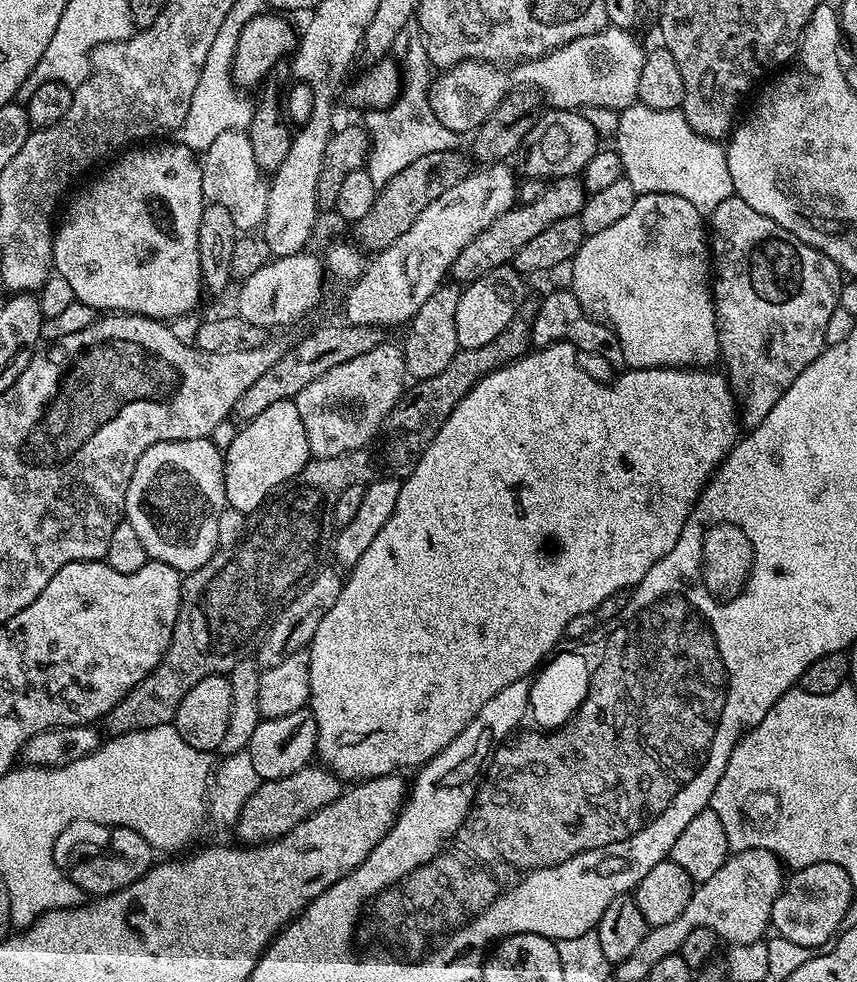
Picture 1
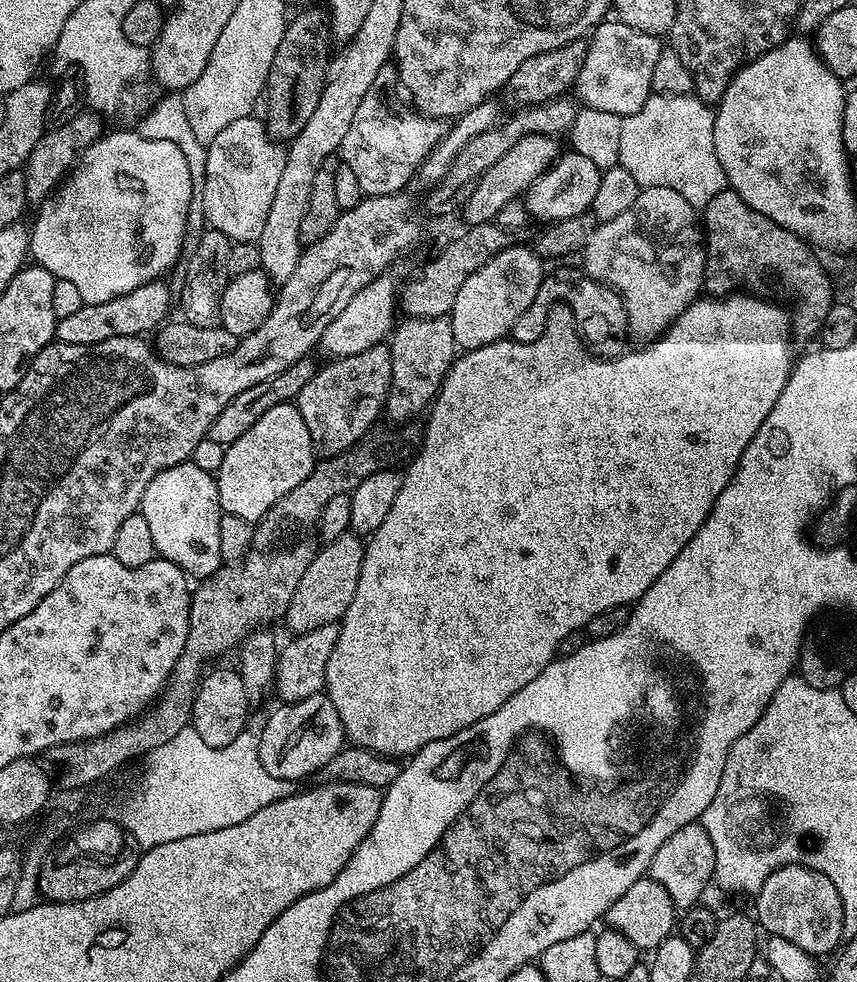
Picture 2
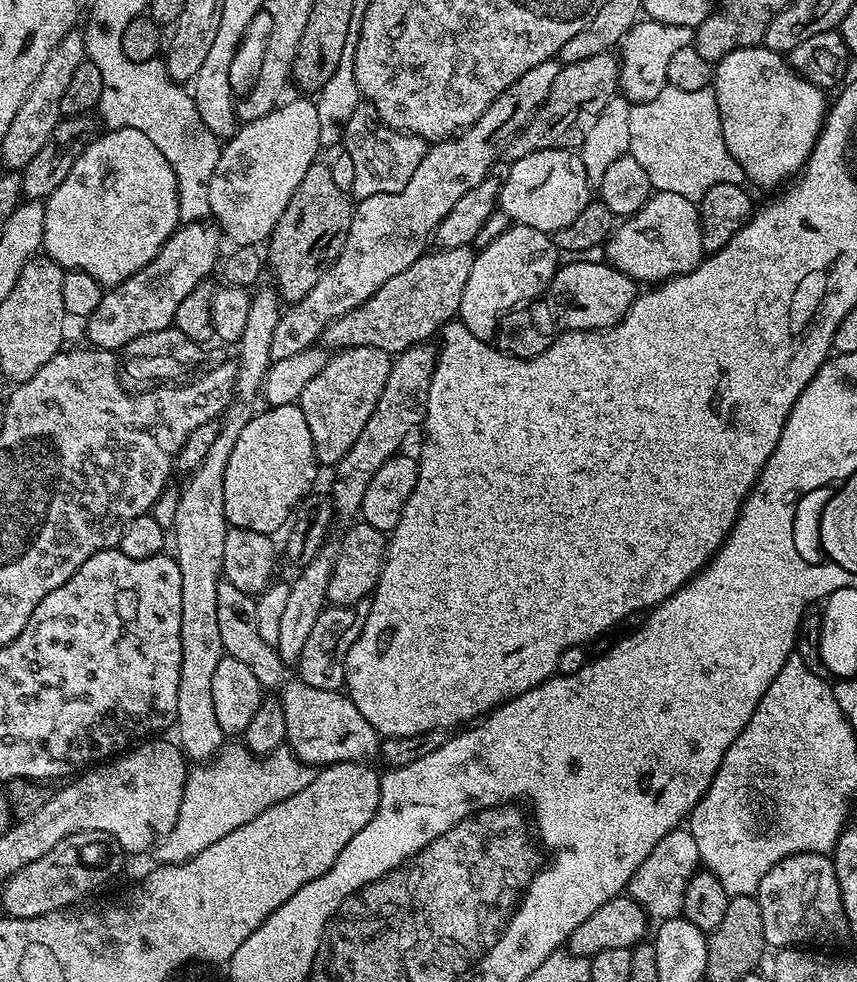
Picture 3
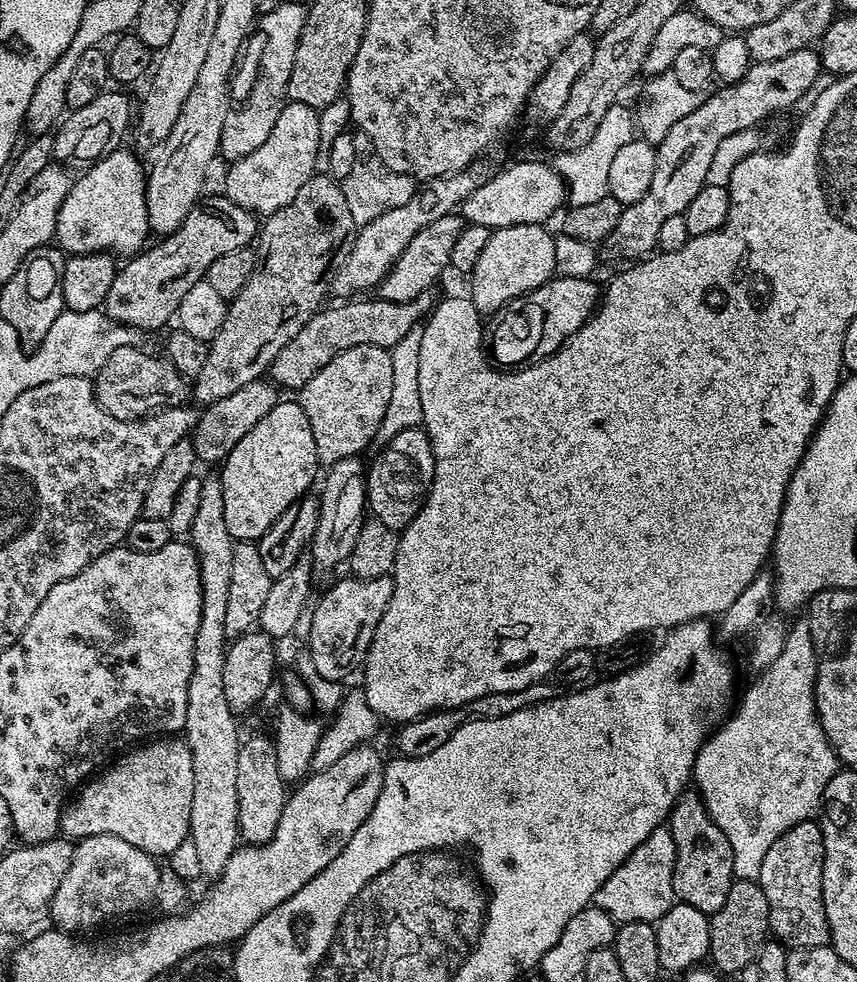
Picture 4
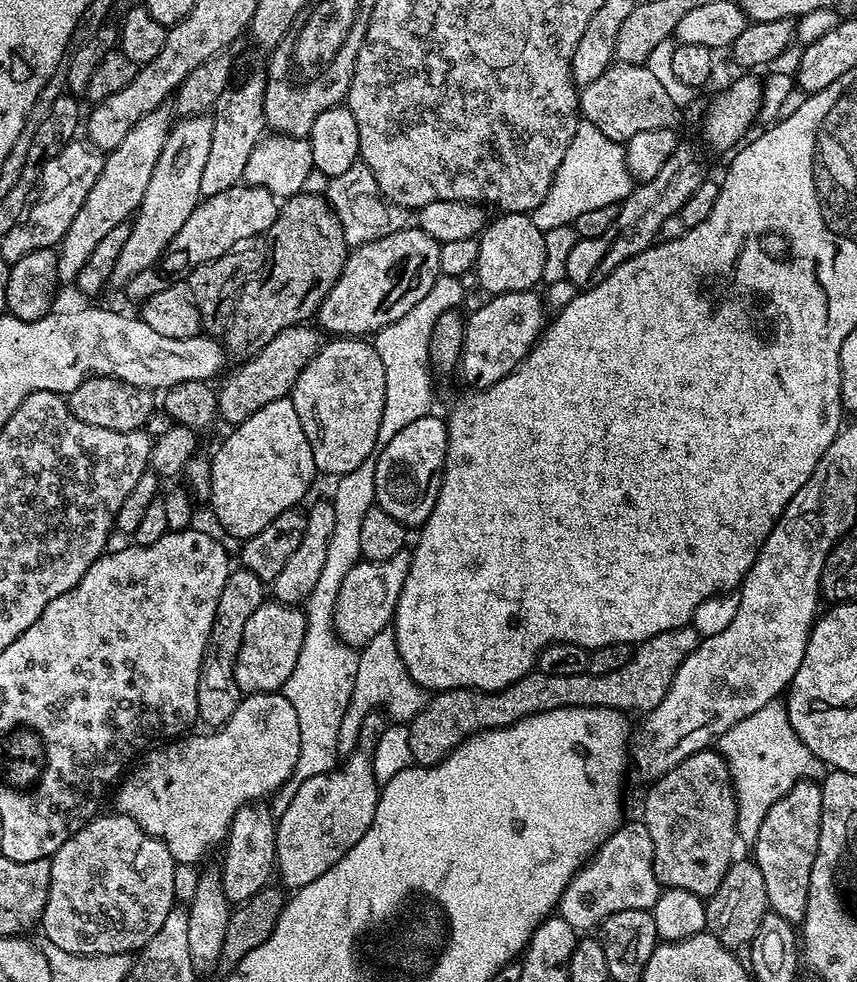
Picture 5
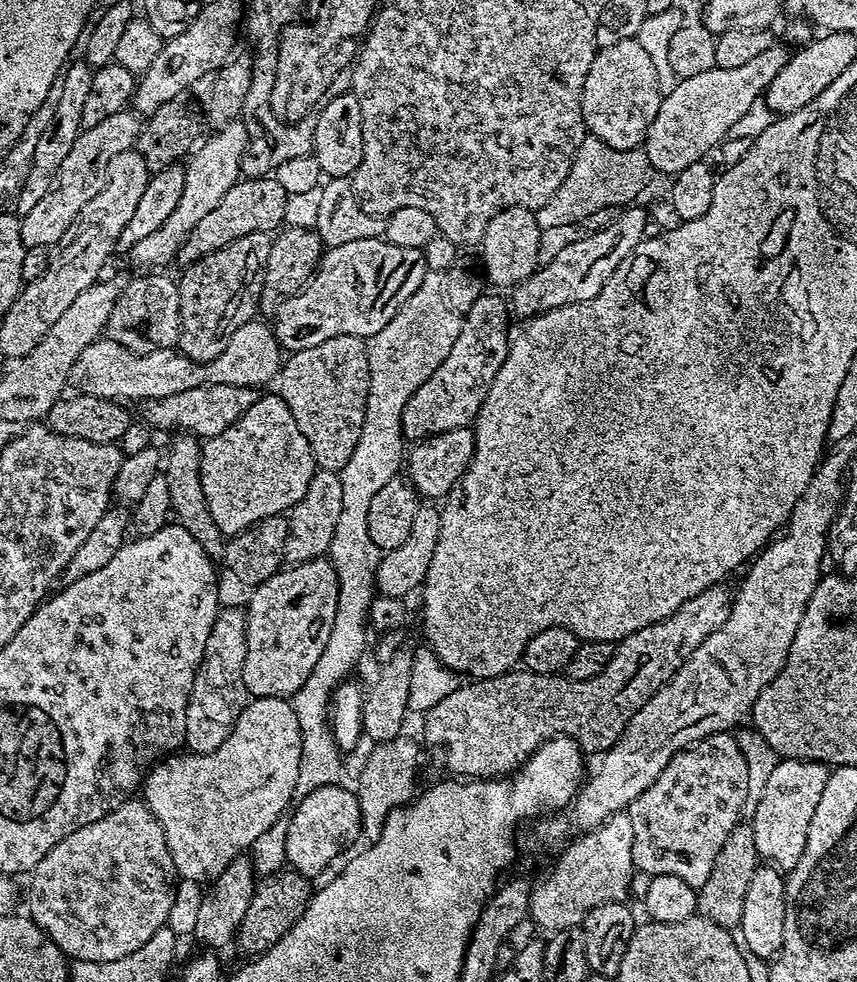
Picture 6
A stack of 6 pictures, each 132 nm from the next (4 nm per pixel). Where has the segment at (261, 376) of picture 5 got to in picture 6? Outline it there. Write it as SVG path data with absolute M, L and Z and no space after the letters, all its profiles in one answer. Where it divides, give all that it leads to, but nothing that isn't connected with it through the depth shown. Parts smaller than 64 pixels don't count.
M203 384L194 390L182 390L161 400L150 400L143 405L143 423L151 424L153 429L176 428L184 434L197 438L207 438L222 434L235 420L242 418L258 398L257 389L233 384Z

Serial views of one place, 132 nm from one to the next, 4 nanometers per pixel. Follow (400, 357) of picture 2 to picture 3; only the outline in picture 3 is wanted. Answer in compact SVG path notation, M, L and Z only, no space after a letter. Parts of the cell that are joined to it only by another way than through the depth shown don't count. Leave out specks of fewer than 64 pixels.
M425 342L415 344L393 359L390 378L386 378L386 387L382 390L382 398L378 398L378 406L374 406L374 414L366 421L366 427L362 434L358 434L354 446L350 446L350 450L346 450L344 457L334 466L336 481L332 484L330 495L337 521L352 522L360 516L366 486L370 486L370 478L374 478L378 466L397 455L403 449L400 447L404 439L423 425L426 402L430 398L430 378L434 378L436 353L437 349L431 343Z

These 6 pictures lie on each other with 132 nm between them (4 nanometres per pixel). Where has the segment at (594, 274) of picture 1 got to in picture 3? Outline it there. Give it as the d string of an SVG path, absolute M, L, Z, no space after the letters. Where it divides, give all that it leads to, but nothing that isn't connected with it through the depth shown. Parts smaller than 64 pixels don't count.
M653 191L648 201L634 215L621 219L606 241L607 263L624 272L631 280L643 282L663 282L674 276L681 276L700 265L706 253L702 246L702 230L700 225L700 209L697 201L682 198L682 194Z

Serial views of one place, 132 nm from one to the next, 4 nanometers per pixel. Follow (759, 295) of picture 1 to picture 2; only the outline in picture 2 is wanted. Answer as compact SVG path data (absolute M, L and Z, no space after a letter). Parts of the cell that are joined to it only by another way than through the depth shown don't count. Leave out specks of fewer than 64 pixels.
M725 190L714 194L710 202L702 209L702 231L706 251L704 253L704 287L703 291L714 298L723 298L735 293L739 284L745 284L745 289L756 294L772 294L768 292L781 292L784 296L797 296L796 312L791 313L792 327L795 335L808 340L819 333L822 322L826 322L826 314L830 314L830 306L834 303L832 296L832 280L828 277L826 269L820 265L815 256L813 245L796 236L790 230L778 226L766 214L746 206L737 192Z

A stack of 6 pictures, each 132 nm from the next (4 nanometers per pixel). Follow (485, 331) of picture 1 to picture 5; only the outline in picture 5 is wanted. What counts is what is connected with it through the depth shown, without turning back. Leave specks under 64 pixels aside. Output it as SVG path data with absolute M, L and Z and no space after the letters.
M504 212L496 221L489 223L478 237L480 249L474 276L492 296L504 292L527 292L535 289L543 278L546 261L544 232L534 226L531 215L523 212Z

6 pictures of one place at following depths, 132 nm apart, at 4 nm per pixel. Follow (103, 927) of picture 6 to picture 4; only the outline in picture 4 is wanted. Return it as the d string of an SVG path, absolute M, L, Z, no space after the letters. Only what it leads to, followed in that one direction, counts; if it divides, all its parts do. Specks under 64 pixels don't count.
M110 834L87 836L72 849L70 870L58 886L52 899L50 920L59 931L69 934L88 934L91 928L128 916L155 901L158 874L161 865L157 857L130 846L122 838Z

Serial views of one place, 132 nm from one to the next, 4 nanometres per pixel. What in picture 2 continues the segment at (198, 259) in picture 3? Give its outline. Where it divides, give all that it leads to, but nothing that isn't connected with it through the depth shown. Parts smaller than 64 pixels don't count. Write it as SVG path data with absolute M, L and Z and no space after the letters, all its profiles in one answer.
M163 279L151 280L130 294L110 298L110 302L84 304L72 316L56 321L55 339L62 344L94 346L94 342L106 342L106 338L143 337L144 332L155 333L169 319L168 307L174 304L174 292L164 285Z

